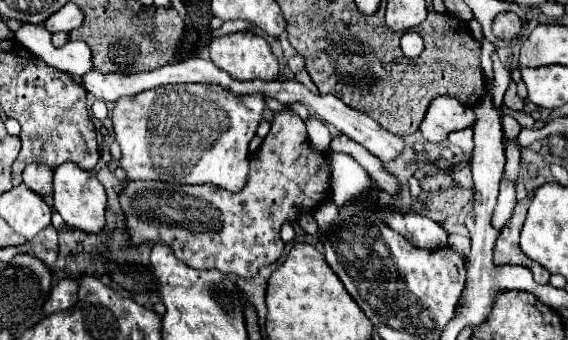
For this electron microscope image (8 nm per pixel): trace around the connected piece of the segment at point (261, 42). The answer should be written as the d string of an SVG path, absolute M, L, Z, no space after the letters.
M241 31L241 33L217 37L209 45L209 53L211 53L211 61L237 81L253 81L253 79L273 81L279 75L277 57L273 55L267 41L259 35L255 35L253 31Z

